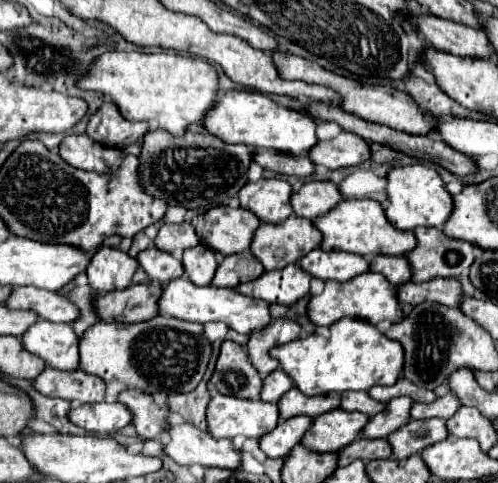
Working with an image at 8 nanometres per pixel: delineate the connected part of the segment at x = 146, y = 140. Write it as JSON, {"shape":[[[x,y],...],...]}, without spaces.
{"shape":[[[191,125],[189,133],[185,137],[173,137],[167,131],[151,131],[147,137],[143,137],[143,151],[141,151],[141,169],[139,169],[139,181],[141,187],[157,197],[167,201],[169,205],[181,205],[185,209],[211,209],[221,205],[227,205],[229,199],[237,197],[241,187],[247,183],[247,171],[253,161],[253,149],[247,145],[229,145],[221,141],[219,137],[213,137],[205,127]]]}

